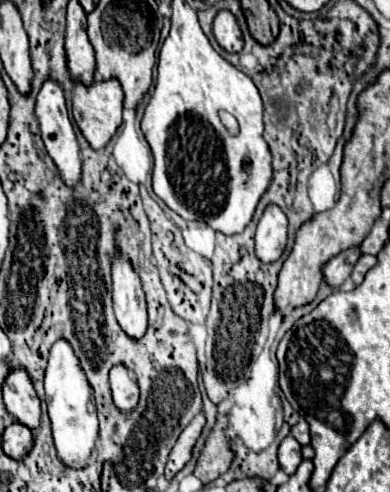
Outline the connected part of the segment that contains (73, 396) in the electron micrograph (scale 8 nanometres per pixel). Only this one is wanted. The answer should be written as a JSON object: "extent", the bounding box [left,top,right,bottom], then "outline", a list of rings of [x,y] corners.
{"extent":[44,339,98,467],"outline":[[[58,339],[50,349],[44,389],[46,389],[48,415],[52,421],[54,445],[58,449],[60,459],[64,461],[64,465],[84,467],[94,451],[94,443],[98,437],[98,415],[96,415],[94,391],[80,367],[78,357],[74,355],[72,345],[66,339]]]}

